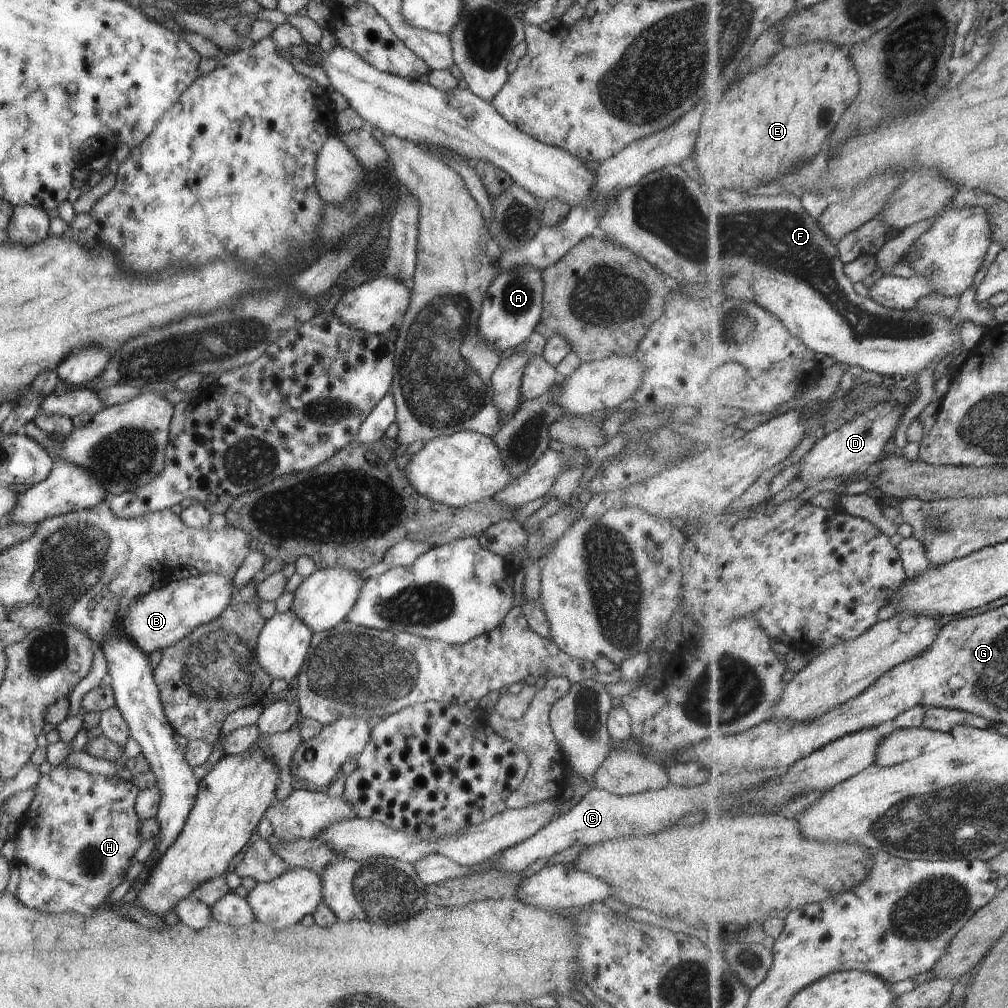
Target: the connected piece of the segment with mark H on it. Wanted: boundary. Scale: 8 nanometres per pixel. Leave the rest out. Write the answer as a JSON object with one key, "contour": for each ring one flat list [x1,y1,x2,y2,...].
{"contour":[[59,764,51,766,51,771,46,775,41,775,34,784,34,795,27,805,26,811,20,816,17,823,17,830,13,836,15,841,15,856,13,864,19,870,18,885,14,897,27,908,46,913,79,913,80,915,93,915,97,910,108,906,107,895,119,882,123,881,127,867,131,864,131,856,141,843,138,826,140,818,134,812,134,802,138,793,137,787,129,780,117,778,117,776,106,777,98,774,89,774,88,772,77,770,75,767,64,767]]}

